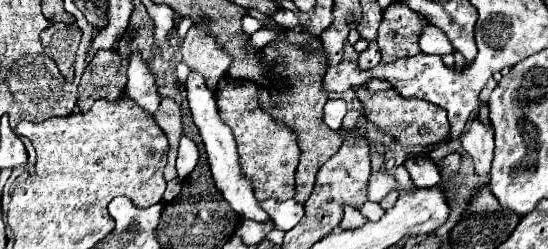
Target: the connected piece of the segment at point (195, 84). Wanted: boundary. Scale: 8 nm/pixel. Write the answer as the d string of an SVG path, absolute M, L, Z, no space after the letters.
M190 72L186 78L186 98L188 98L188 106L192 112L192 120L200 130L202 142L206 146L206 154L208 154L208 164L212 170L212 178L216 188L222 192L224 200L232 206L232 210L242 216L242 218L250 218L256 222L268 222L270 216L262 210L262 204L256 200L254 196L254 186L250 184L250 180L244 176L240 162L238 162L238 152L236 152L236 142L232 136L232 130L226 122L222 122L218 110L216 110L216 98L214 92L208 90L204 78L198 72Z

